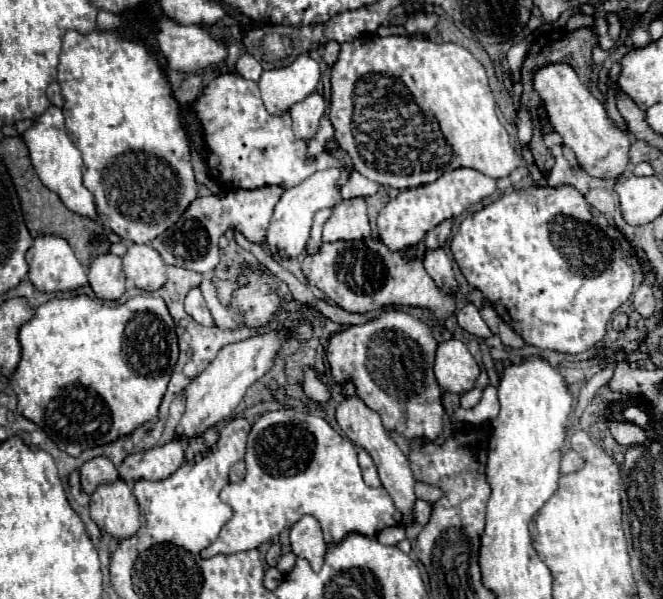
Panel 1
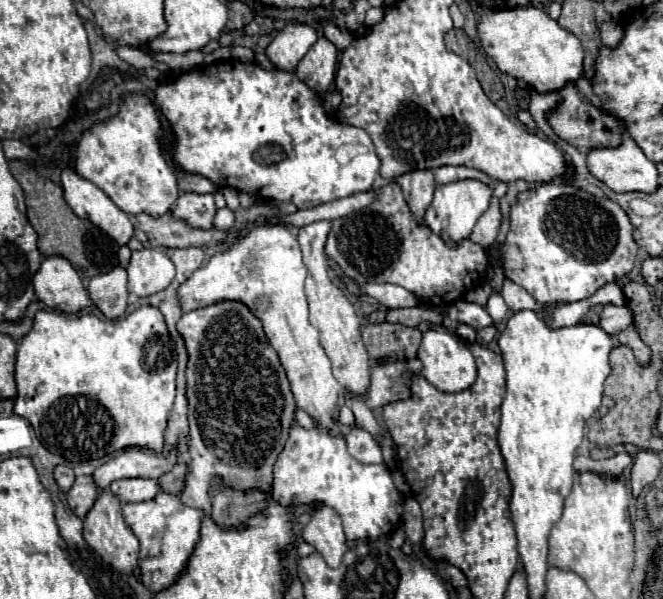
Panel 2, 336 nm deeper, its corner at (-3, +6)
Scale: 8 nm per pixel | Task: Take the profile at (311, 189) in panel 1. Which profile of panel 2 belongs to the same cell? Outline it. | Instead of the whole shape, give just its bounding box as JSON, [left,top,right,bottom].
[178,227,342,429]

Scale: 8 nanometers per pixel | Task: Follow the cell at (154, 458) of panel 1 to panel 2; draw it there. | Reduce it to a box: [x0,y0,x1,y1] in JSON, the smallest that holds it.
[110,479,160,503]

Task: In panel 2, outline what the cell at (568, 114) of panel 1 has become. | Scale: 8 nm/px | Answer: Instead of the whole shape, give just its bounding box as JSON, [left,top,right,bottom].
[476,7,584,93]

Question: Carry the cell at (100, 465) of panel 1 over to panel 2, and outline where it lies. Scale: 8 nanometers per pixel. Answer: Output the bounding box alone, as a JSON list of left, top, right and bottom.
[66,477,100,519]

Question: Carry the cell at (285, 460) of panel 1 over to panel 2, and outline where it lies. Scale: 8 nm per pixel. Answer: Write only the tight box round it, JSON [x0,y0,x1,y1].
[274,425,402,541]

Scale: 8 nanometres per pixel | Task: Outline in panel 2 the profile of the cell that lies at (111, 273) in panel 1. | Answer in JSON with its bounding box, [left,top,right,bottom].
[88,267,126,319]

